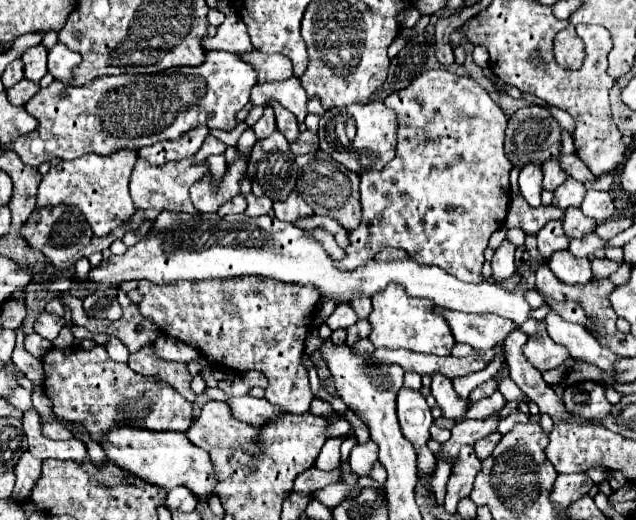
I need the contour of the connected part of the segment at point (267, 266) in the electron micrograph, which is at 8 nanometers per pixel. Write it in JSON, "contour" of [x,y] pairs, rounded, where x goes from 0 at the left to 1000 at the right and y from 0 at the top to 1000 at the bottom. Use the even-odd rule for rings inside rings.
{"contour":[[[253,408],[244,423],[244,446],[228,462],[215,465],[193,492],[171,492],[156,512],[143,515],[137,542],[143,546],[190,546],[203,538],[237,538],[244,546],[266,546],[278,538],[319,538],[319,535],[366,535],[366,531],[420,531],[439,542],[461,546],[492,546],[505,554],[514,573],[530,573],[533,585],[552,581],[561,569],[590,569],[605,558],[612,542],[634,546],[643,569],[675,573],[706,596],[741,600],[741,604],[781,604],[788,612],[807,615],[816,635],[832,646],[844,642],[847,619],[832,612],[835,588],[822,573],[822,554],[813,562],[797,562],[772,542],[734,546],[719,538],[690,515],[659,512],[656,504],[618,500],[593,504],[555,519],[533,523],[524,512],[524,496],[511,488],[505,469],[480,454],[480,442],[461,431],[442,427],[436,419],[407,415],[392,419],[385,412],[360,412],[347,419],[344,412],[272,412]]]}

